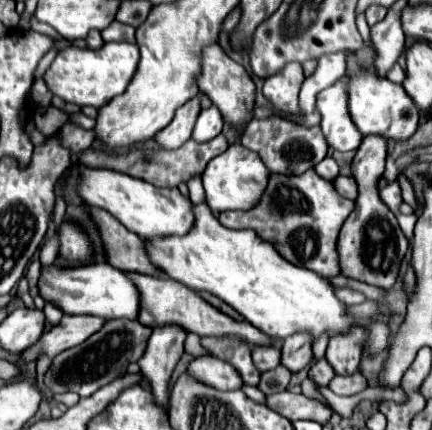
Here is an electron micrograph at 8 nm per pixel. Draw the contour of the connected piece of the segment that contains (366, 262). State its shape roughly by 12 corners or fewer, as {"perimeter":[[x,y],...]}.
{"perimeter":[[386,139],[352,161],[356,207],[342,225],[342,275],[388,289],[408,249],[380,199]]}

